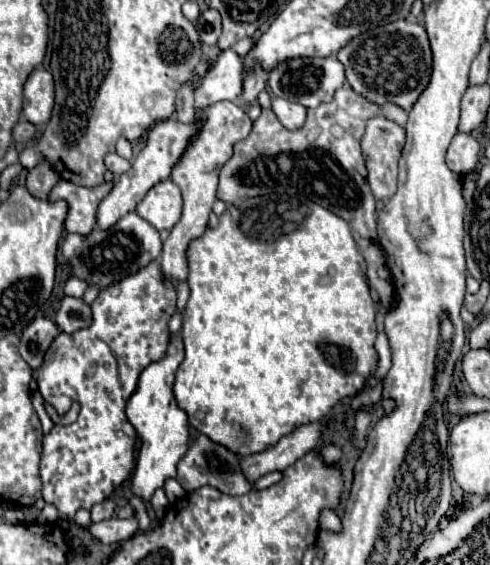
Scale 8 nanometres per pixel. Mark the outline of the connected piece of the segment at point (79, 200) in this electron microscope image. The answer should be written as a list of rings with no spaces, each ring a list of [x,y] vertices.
[[[59,181],[51,189],[51,201],[69,201],[69,213],[65,219],[65,229],[69,233],[87,235],[93,231],[93,227],[97,225],[97,207],[103,201],[103,197],[111,191],[113,183],[115,181],[105,181],[97,187],[81,187],[71,181]]]

